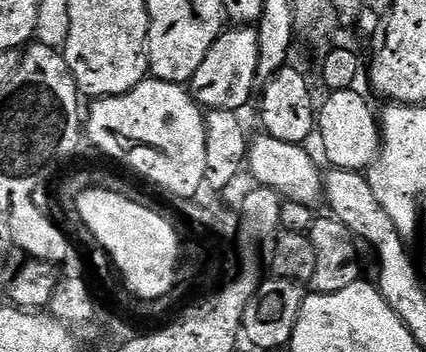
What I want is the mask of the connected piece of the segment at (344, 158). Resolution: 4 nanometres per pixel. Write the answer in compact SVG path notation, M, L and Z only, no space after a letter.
M352 90L349 92L332 92L326 98L327 101L322 101L321 107L318 109L317 112L317 140L320 140L323 143L323 152L327 155L328 165L331 168L343 168L347 172L363 172L370 164L372 164L379 155L379 121L377 119L377 112L374 112L373 109L367 105L367 100L363 96L358 96L358 91Z

